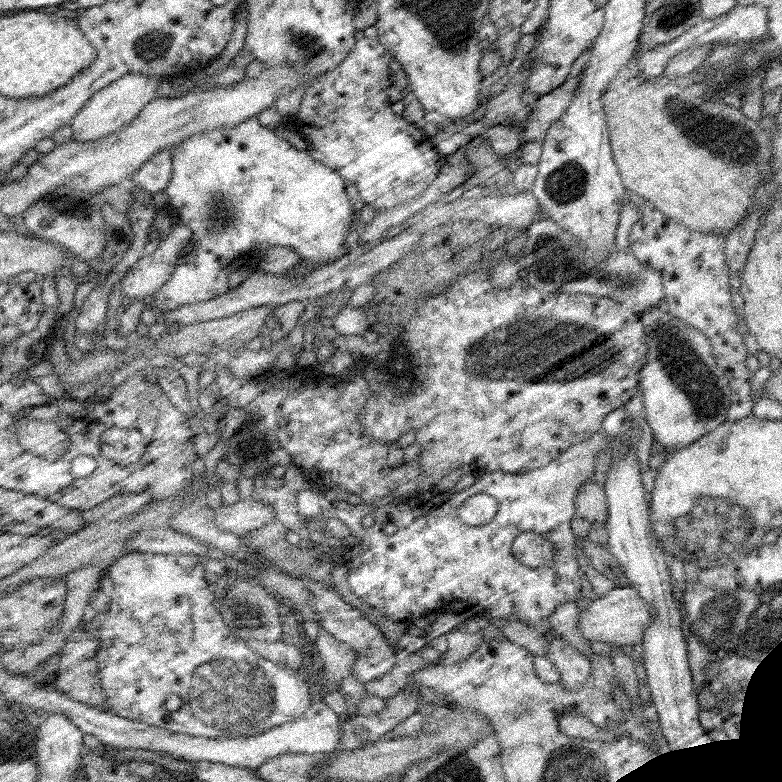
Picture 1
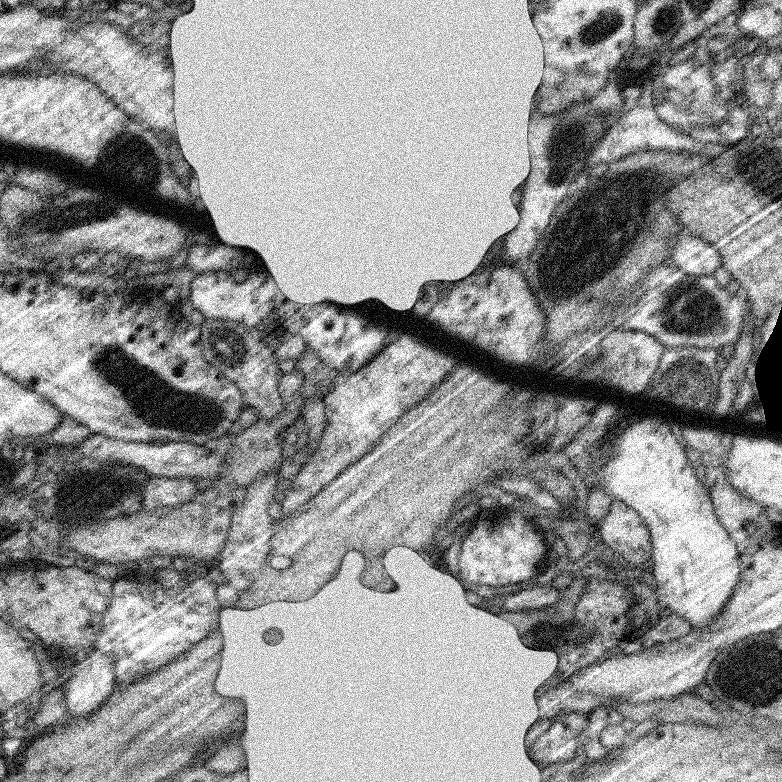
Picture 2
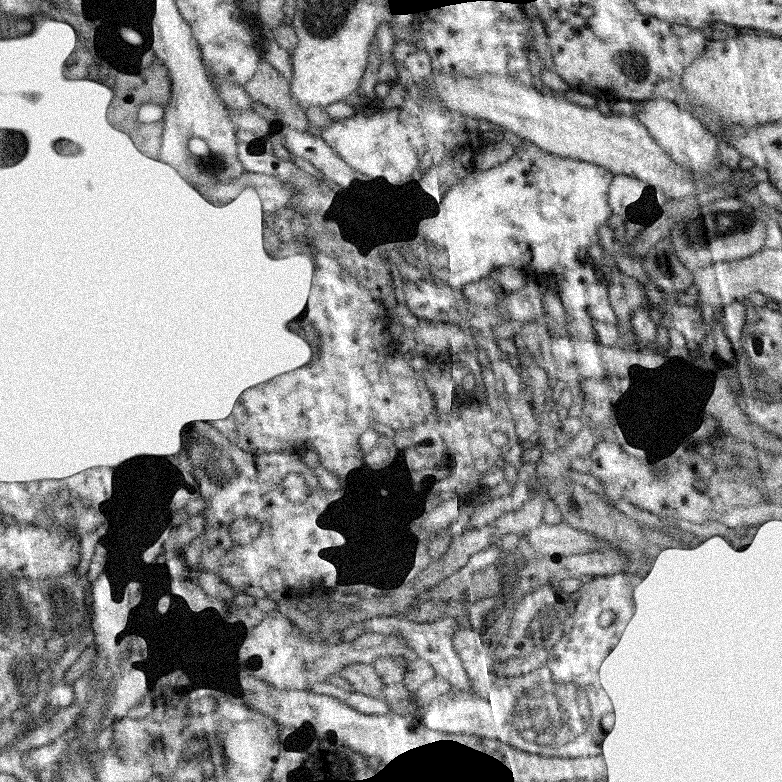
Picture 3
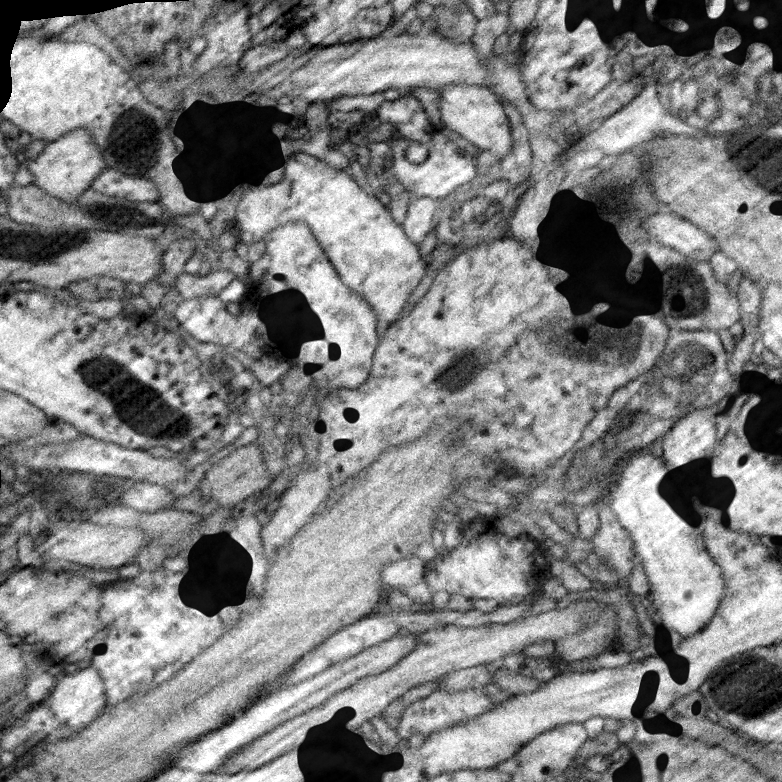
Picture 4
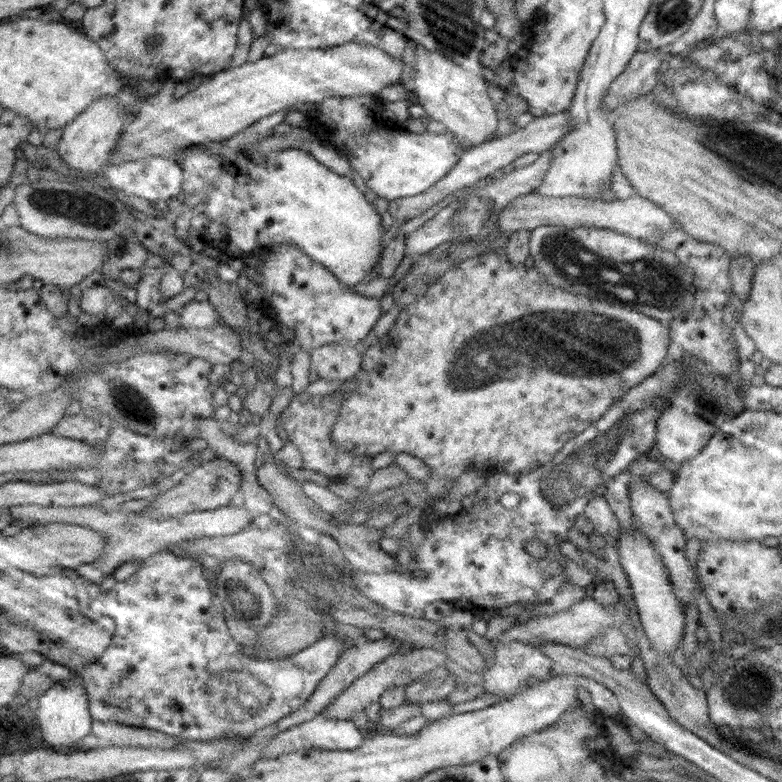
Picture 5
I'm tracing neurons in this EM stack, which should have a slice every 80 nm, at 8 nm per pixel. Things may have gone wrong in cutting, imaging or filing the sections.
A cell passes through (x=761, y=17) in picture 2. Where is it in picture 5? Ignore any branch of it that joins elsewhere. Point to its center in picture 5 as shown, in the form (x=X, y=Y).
(x=732, y=9)

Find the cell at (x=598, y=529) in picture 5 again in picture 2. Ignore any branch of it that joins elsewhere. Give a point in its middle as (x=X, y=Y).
(x=622, y=530)

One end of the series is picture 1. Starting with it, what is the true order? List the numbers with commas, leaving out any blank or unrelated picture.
1, 3, 5, 4, 2

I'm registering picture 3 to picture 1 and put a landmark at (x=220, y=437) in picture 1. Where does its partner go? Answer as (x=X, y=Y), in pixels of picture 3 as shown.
(x=564, y=457)

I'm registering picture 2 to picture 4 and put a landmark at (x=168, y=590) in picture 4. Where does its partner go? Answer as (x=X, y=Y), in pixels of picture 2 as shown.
(x=170, y=584)

